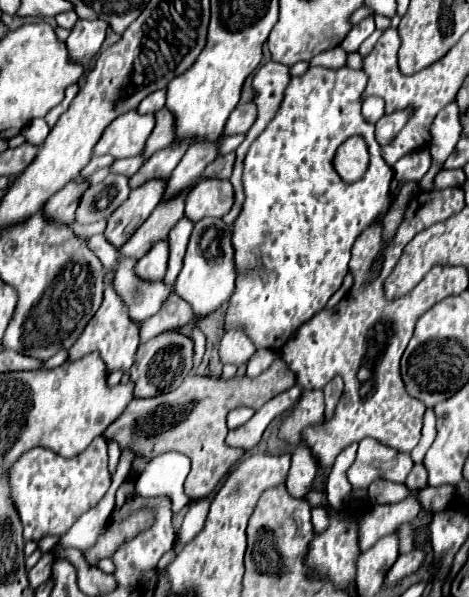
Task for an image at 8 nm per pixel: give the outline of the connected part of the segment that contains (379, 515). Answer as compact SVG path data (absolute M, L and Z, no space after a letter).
M415 497L403 499L401 503L373 505L371 509L367 509L359 521L357 541L361 545L361 551L367 551L377 539L393 533L403 523L413 521L413 517L417 517L419 511L421 511L421 505Z

